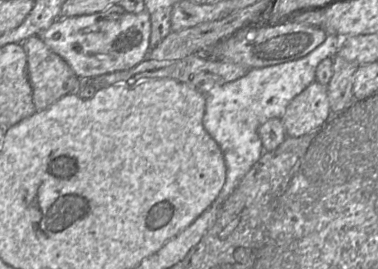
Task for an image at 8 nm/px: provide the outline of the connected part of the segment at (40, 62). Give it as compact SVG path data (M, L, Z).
M38 35L30 36L21 44L27 56L27 72L36 111L48 108L62 96L81 87L81 79Z

